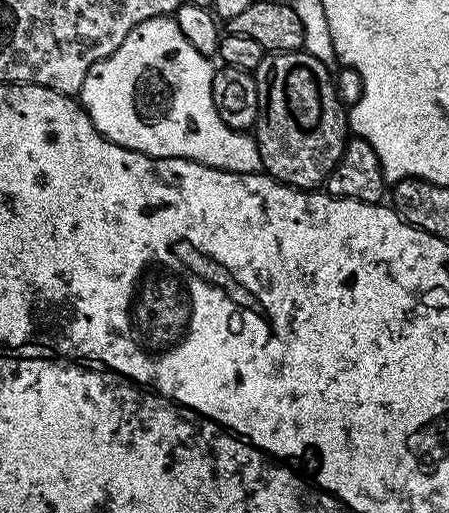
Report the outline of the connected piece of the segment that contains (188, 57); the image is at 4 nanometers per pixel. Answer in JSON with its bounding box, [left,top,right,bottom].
[78,16,262,173]

